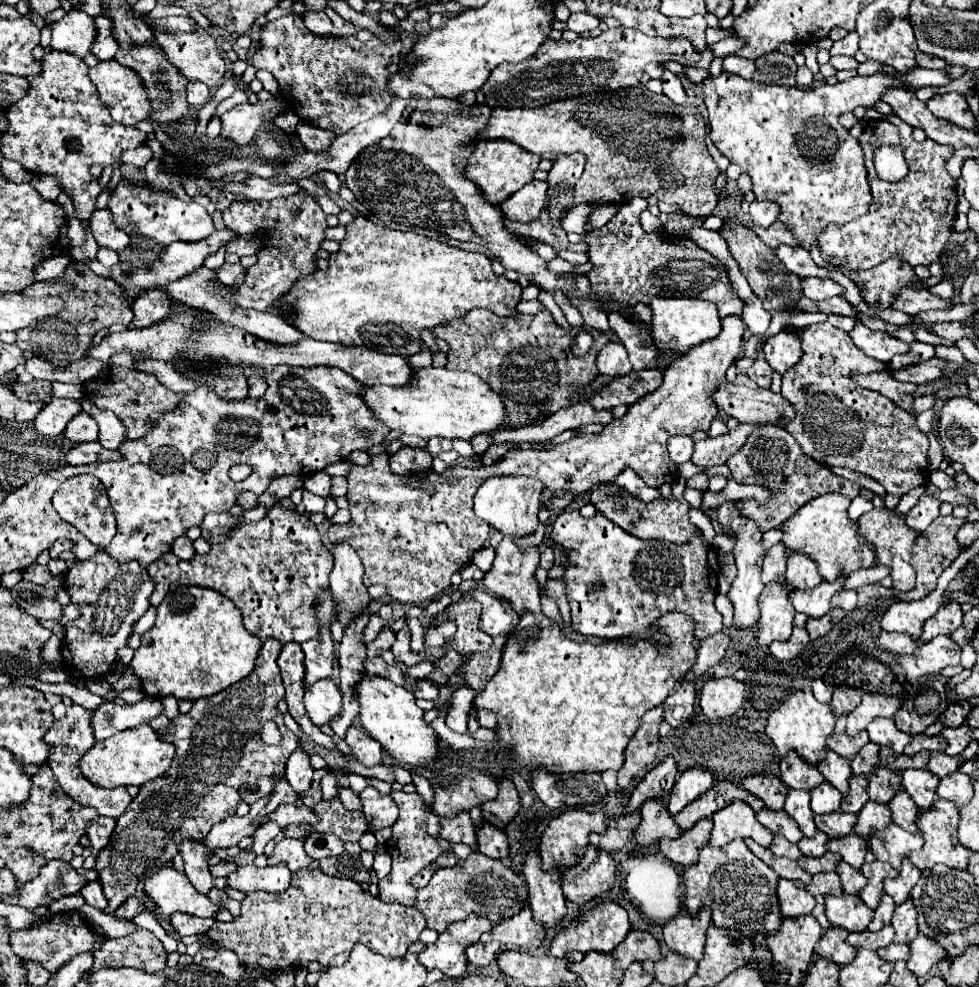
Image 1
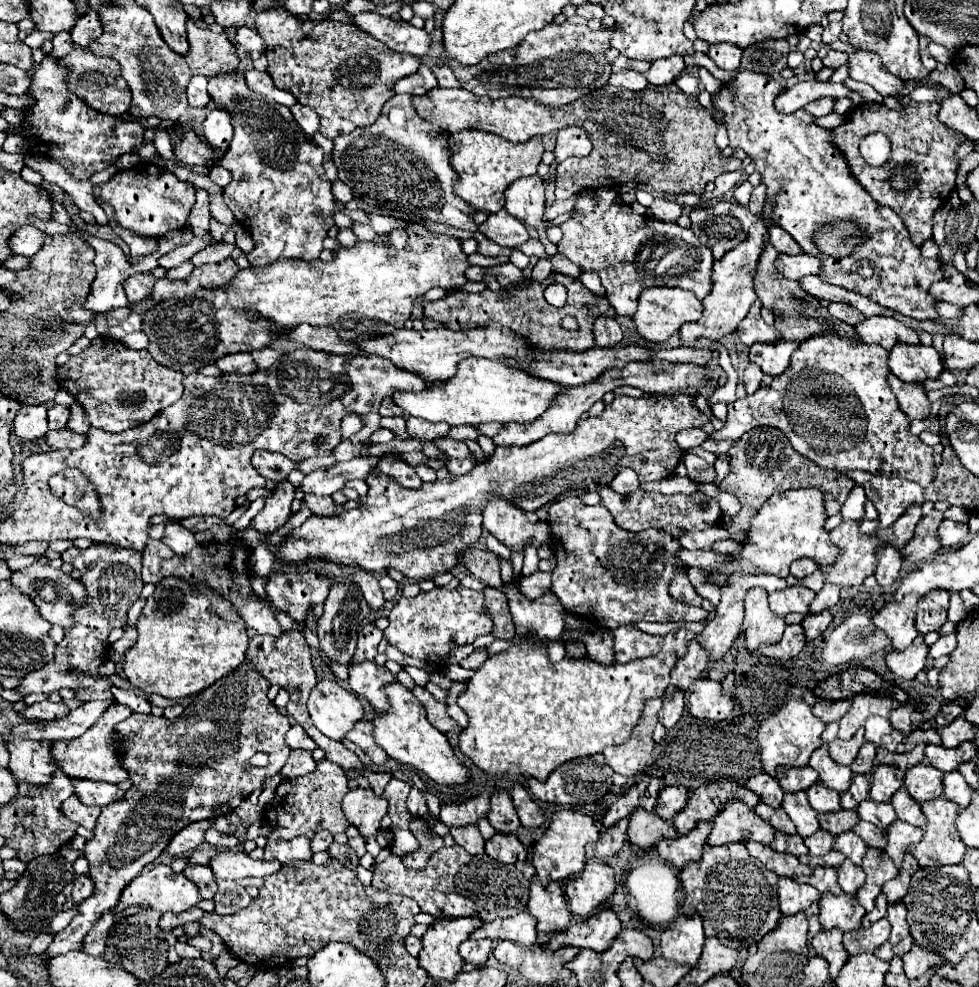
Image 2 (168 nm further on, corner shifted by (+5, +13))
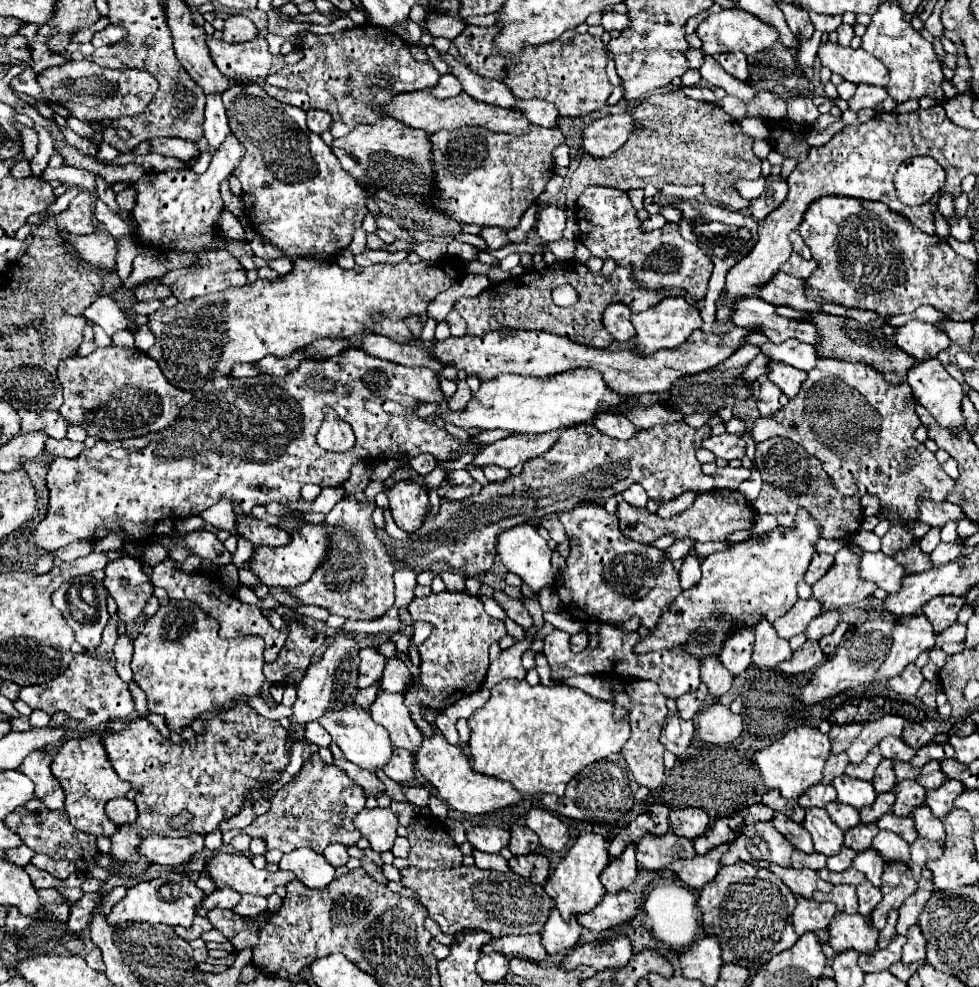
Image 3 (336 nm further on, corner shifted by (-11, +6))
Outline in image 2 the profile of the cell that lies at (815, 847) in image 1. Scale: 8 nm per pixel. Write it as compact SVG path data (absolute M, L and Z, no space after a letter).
M818 830L816 834L808 836L804 840L804 844L808 846L810 850L810 856L824 856L832 850L832 844L834 844L834 836L830 832L824 832L824 830Z

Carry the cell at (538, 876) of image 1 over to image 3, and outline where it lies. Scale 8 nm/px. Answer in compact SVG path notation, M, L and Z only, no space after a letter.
M554 907L550 911L550 917L548 917L544 931L542 931L542 945L548 951L548 955L564 953L578 943L580 931L582 931L582 927L576 921L576 917L562 919L560 913L556 911L556 907Z

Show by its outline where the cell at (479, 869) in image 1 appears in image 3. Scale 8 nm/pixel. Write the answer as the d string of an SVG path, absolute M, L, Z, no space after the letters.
M476 865L432 871L406 867L400 871L400 877L400 883L416 893L416 899L426 905L430 917L446 935L456 935L472 929L482 929L492 937L540 933L550 909L554 907L542 885L528 883L528 879L516 875L514 871L500 873L480 869Z

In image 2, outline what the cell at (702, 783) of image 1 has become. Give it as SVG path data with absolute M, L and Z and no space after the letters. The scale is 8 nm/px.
M672 786L672 788L664 788L656 800L656 808L654 812L662 818L662 820L672 820L686 804L688 800L688 790L680 788L680 786Z

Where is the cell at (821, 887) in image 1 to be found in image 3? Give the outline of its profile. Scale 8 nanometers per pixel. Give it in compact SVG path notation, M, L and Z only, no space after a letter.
M834 885L830 893L818 891L814 895L816 901L832 901L838 911L844 913L856 913L858 911L858 899L856 899L856 887L852 885Z

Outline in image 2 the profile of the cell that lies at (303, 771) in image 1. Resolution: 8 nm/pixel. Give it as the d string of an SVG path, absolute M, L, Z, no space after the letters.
M300 724L290 726L290 730L286 734L286 742L288 742L288 746L292 750L308 750L308 752L312 752L316 748L314 740L304 732L304 728L300 728Z

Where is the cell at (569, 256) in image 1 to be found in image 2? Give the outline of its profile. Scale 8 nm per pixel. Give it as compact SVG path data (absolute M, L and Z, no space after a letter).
M528 176L512 182L504 192L506 210L520 222L532 226L538 232L538 240L544 244L548 256L556 256L558 248L548 240L548 226L544 226L544 184L538 176Z

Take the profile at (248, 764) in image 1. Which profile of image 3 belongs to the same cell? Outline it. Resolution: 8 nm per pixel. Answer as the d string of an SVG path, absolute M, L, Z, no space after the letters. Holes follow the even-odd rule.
M238 705L236 709L220 711L214 719L204 721L204 725L206 725L206 733L198 733L196 737L192 737L188 741L174 743L174 741L162 737L158 727L154 727L152 723L138 717L138 721L134 719L124 731L108 735L104 739L106 753L110 757L114 771L118 773L118 777L124 781L130 781L132 787L140 791L140 795L134 799L136 807L138 807L136 823L122 825L112 835L110 855L114 861L108 867L110 875L118 875L120 879L132 879L132 877L140 879L152 865L144 857L140 857L140 851L138 851L144 837L148 837L148 835L188 837L190 833L202 833L202 835L212 833L214 829L218 829L218 825L224 819L230 819L232 815L236 815L236 811L240 811L240 807L244 807L244 799L248 797L248 791L254 791L260 785L258 779L272 779L272 775L276 775L276 771L282 771L290 763L290 755L292 755L290 747L294 743L288 743L288 731L280 725L280 721L266 719L246 705ZM182 811L188 811L192 815L192 821L186 823L182 829L174 829L170 825L170 821L172 821L172 817L176 817Z

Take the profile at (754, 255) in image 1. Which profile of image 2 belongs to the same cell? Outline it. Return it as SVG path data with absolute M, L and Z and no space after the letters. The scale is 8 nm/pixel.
M766 244L764 252L762 252L760 260L758 260L758 270L756 270L754 282L756 282L756 294L758 294L760 302L774 312L774 316L776 316L774 318L774 326L782 332L784 340L804 342L804 340L808 340L812 336L818 336L818 334L836 334L840 338L854 340L856 338L854 326L832 318L830 312L828 312L828 308L824 308L816 298L812 298L810 294L806 294L798 286L798 282L784 280L784 276L780 276L780 272L776 272L776 266L774 266L776 256L778 256L778 252L770 244Z

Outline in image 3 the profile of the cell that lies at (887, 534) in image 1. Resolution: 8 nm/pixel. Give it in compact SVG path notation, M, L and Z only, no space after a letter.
M842 547L836 553L830 571L812 585L812 595L824 603L822 611L842 609L870 597L876 591L874 583L860 579L860 559L862 555L856 555L850 547Z

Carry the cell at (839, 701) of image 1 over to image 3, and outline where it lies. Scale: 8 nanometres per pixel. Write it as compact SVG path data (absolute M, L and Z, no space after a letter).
M838 723L832 725L830 729L830 741L832 741L832 753L846 751L852 743L852 739L860 733L862 725L860 723L848 723L848 727L840 727Z

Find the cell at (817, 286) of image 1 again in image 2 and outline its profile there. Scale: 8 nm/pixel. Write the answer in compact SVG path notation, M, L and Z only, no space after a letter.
M778 254L776 258L776 270L784 274L790 280L800 280L810 274L820 272L820 260L808 256L808 254L798 254L798 256L788 256L788 254Z

